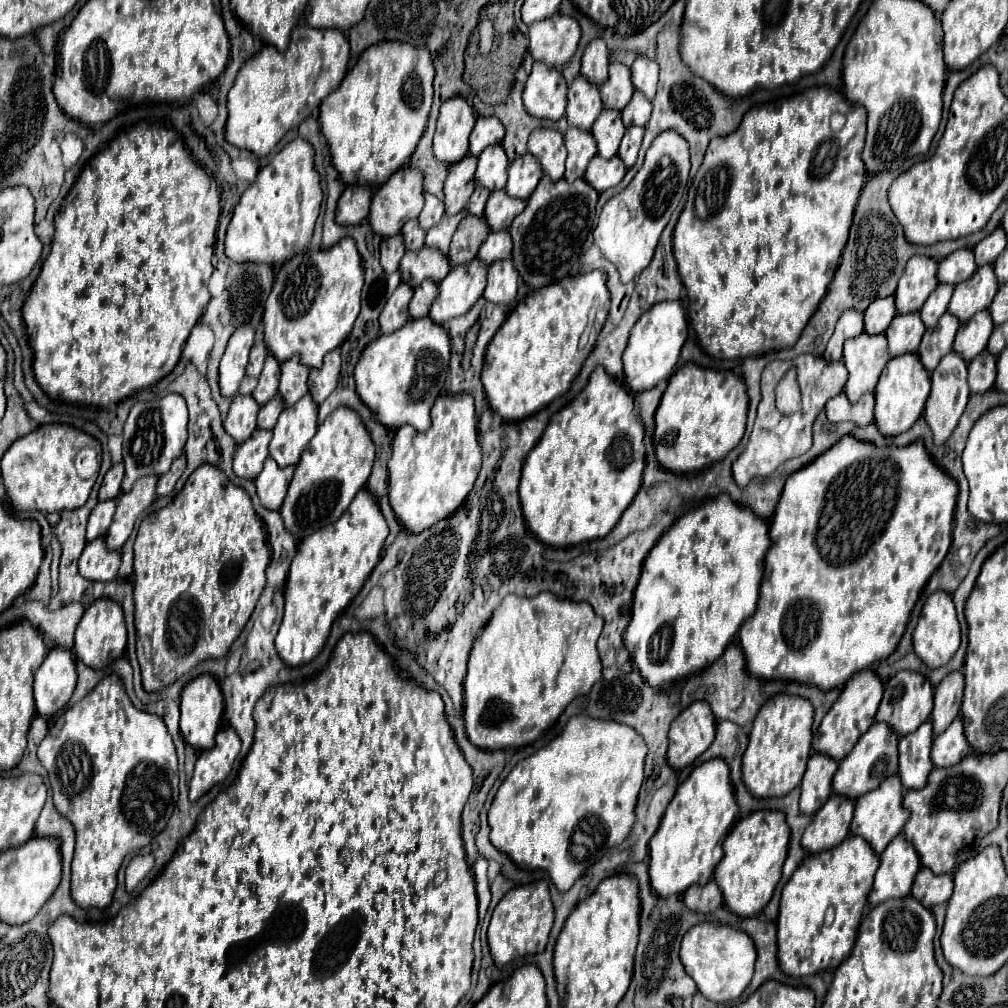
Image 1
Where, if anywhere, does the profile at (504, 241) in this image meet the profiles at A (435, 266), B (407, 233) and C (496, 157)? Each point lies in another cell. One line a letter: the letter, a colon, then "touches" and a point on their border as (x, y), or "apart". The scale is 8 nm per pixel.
A: apart
B: apart
C: apart

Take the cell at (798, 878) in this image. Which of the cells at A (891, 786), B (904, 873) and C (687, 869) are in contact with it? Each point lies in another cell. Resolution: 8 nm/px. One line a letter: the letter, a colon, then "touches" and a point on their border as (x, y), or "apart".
A: touches (867, 842)
B: touches (872, 881)
C: apart

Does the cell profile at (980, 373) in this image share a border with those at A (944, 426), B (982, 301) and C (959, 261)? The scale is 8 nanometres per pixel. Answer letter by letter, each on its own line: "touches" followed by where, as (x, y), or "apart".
A: touches (966, 378)
B: apart
C: apart

